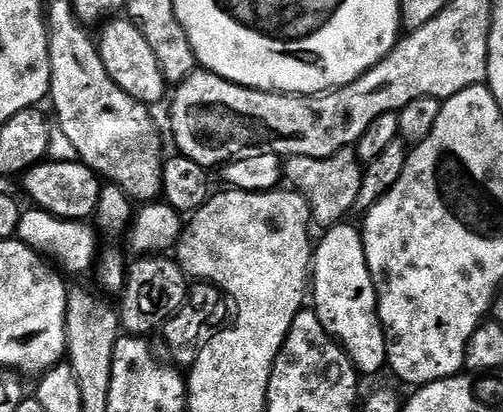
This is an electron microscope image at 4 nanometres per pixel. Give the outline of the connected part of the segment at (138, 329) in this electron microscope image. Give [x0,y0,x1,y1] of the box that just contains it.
[118,256,190,336]

